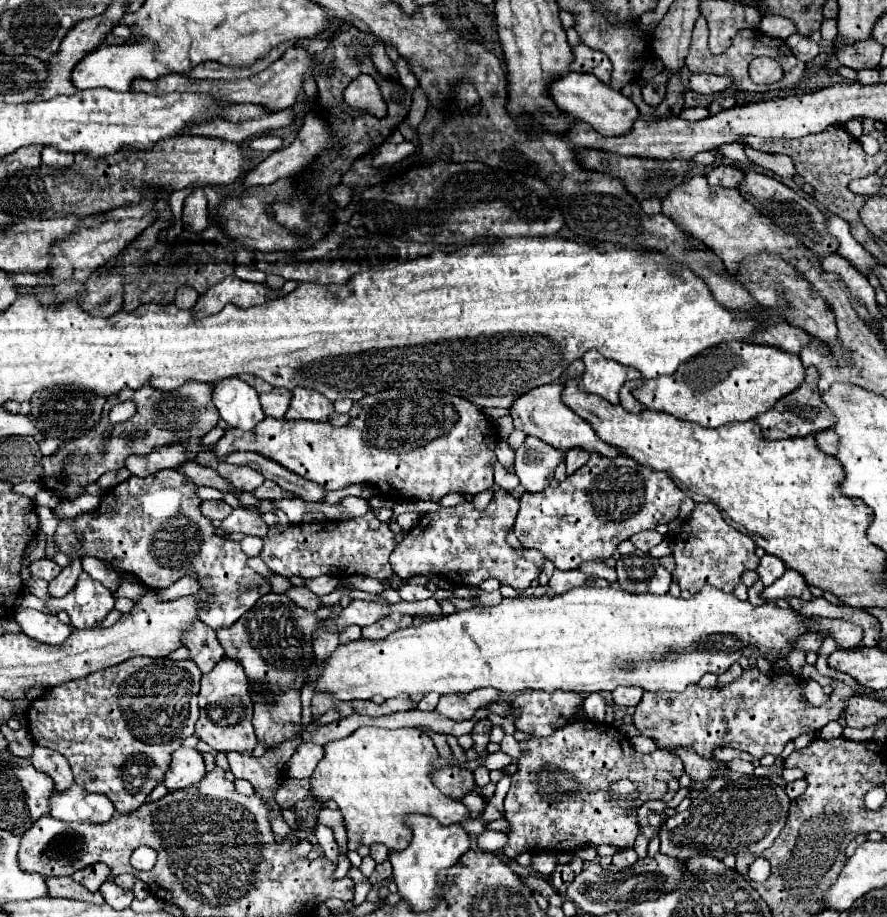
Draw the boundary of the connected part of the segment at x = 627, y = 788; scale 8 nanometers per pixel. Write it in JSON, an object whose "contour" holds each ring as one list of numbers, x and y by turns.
{"contour":[[618,781,612,785,612,797,616,799,624,799,624,797,636,797,638,791,632,785,632,781]]}

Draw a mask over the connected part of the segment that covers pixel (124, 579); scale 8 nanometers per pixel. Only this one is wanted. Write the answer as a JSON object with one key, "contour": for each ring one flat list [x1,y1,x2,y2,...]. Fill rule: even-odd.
{"contour":[[128,575,120,577,120,589,118,597,128,597,132,601,137,601,145,592,144,585,138,581,128,581],[143,591,143,592,142,592]]}

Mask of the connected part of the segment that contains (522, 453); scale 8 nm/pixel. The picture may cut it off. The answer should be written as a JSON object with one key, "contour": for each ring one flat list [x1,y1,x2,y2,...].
{"contour":[[526,437,516,451,514,471,520,477,520,485,528,493,538,493,546,489,554,479,554,469,562,461,564,453,546,445,536,437]]}

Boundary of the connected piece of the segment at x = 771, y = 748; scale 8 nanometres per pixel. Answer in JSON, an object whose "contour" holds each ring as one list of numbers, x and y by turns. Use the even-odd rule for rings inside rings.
{"contour":[[756,667,744,671,742,677,724,687,702,689,688,685,682,693,644,693,634,713,634,725,656,741,660,749,674,751,676,747,690,747,700,757,710,759,716,747,732,747,750,753,754,759,762,759,766,753,780,757,784,745,802,733,820,731,830,721,840,719,846,699,852,697,852,689,842,681,836,681,834,691,826,705,814,707,802,695,800,683,792,675,764,675]]}

